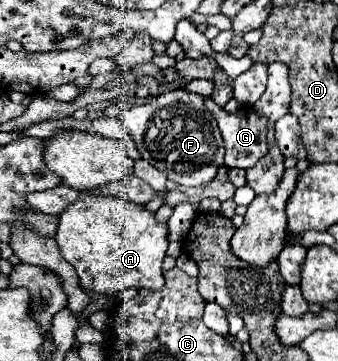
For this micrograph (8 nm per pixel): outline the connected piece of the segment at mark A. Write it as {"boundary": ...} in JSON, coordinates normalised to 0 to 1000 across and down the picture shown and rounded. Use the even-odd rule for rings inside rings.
{"boundary":[[[240,543],[216,565],[204,565],[180,598],[163,665],[186,715],[222,742],[234,765],[234,787],[251,803],[275,803],[293,814],[352,814],[364,798],[435,798],[476,803],[482,798],[482,715],[494,698],[494,620],[464,615],[459,593],[429,571],[376,554],[370,543]]]}

